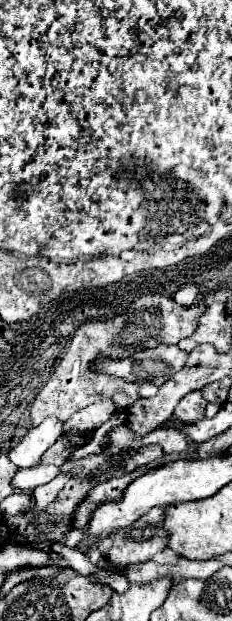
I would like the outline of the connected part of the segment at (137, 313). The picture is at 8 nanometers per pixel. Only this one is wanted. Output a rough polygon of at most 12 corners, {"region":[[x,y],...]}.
{"region":[[144,293],[114,319],[80,323],[30,413],[64,423],[100,399],[116,411],[138,385],[92,373],[128,357],[196,331],[200,311]]}

